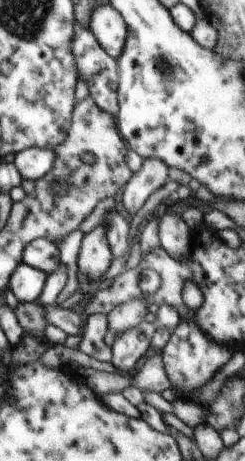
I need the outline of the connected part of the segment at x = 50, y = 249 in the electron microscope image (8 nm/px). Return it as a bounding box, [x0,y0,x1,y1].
[22,238,61,274]

